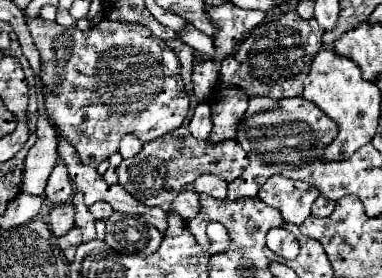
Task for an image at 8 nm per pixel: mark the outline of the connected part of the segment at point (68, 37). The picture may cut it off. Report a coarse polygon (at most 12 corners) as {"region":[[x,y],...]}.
{"region":[[40,17],[44,109],[98,167],[182,125],[176,53],[144,25]]}

